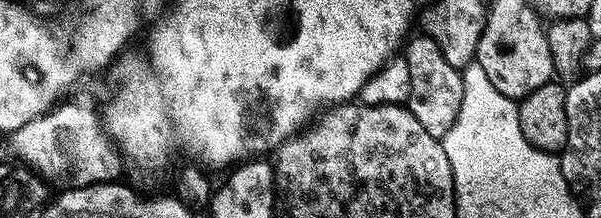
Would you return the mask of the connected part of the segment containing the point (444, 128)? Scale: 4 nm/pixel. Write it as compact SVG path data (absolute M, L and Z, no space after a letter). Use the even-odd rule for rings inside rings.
M425 35L417 36L411 36L404 45L404 56L411 80L408 108L412 115L416 115L420 127L428 131L428 135L441 139L452 127L452 123L456 123L456 115L460 115L462 74L452 67L452 63L448 63L448 59L444 59L434 40Z

